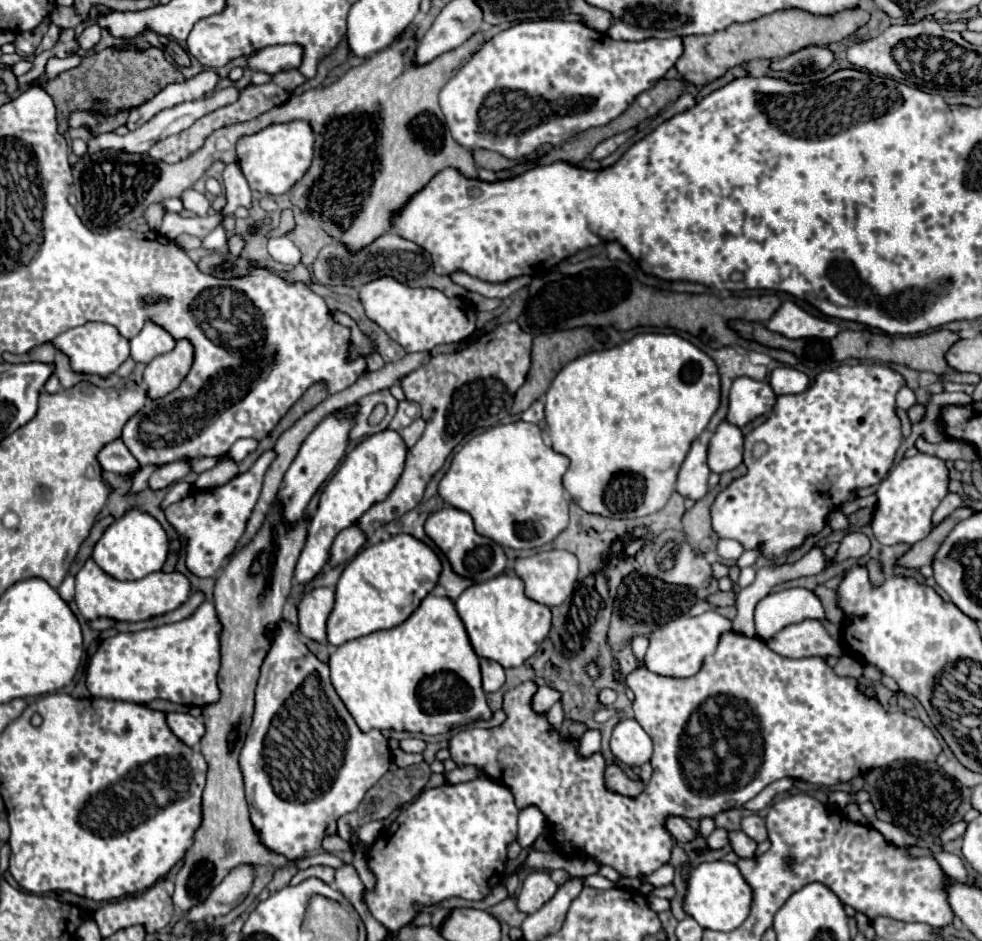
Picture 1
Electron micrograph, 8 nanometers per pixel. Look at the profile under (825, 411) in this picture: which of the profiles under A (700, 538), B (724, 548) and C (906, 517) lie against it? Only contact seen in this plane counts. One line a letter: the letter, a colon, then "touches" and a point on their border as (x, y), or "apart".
A: touches (717, 494)
B: touches (734, 540)
C: touches (887, 473)

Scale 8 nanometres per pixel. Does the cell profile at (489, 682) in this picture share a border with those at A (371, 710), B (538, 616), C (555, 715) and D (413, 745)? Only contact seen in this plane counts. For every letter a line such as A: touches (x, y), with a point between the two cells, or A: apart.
A: touches (480, 670)
B: touches (493, 660)
C: apart
D: apart

